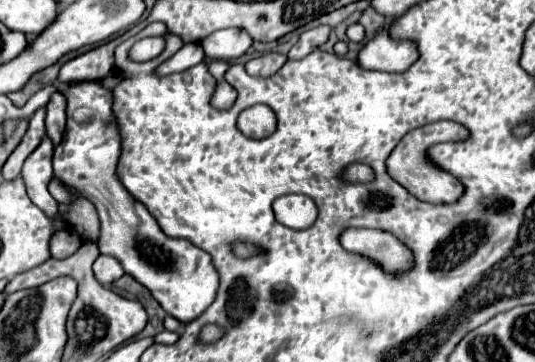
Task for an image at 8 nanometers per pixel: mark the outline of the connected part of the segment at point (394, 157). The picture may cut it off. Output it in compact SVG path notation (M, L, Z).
M439 120L439 122L433 122L433 124L421 126L417 130L411 130L399 142L399 146L393 150L393 154L389 156L389 160L387 160L389 174L397 182L401 182L411 194L415 194L419 200L427 200L427 202L433 202L433 204L455 202L463 194L462 183L445 170L429 162L427 160L427 148L431 144L437 144L437 142L466 140L469 135L470 133L465 126L461 126L459 122L453 122L453 120Z

